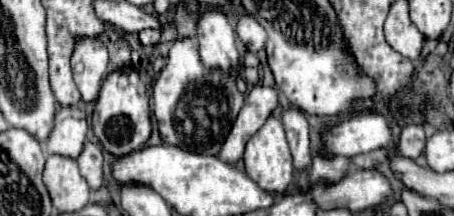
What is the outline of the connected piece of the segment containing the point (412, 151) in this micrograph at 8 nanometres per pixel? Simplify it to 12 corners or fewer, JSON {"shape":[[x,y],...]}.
{"shape":[[407,124],[399,136],[399,150],[417,158],[425,148],[425,130]]}

